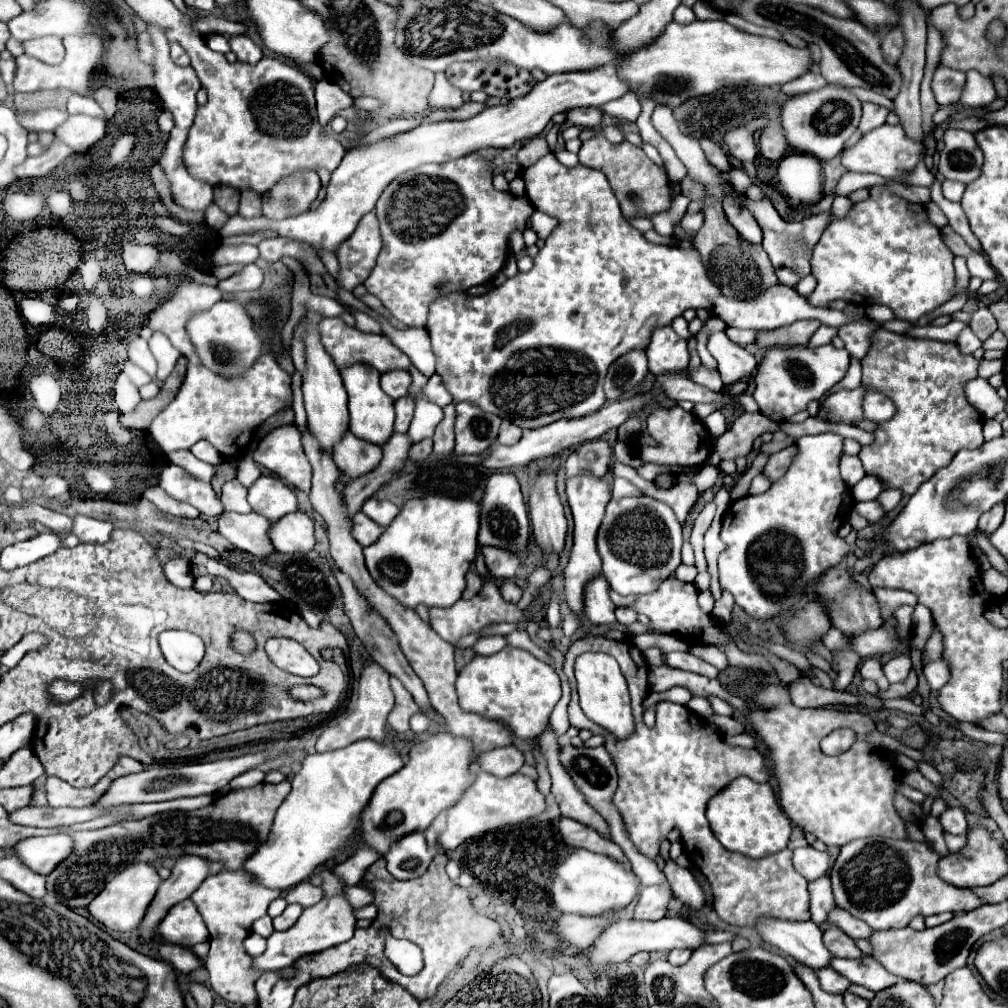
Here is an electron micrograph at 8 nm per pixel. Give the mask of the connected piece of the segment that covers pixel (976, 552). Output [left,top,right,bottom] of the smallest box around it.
[968,536,992,572]

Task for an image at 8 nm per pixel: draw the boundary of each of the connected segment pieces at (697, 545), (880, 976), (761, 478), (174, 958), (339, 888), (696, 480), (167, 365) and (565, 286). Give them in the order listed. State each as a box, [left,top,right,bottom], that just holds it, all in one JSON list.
[[690,502,716,572],[830,956,904,992],[750,474,772,494],[158,944,202,974],[252,868,356,972],[692,464,720,494],[150,332,180,382],[426,154,850,428]]

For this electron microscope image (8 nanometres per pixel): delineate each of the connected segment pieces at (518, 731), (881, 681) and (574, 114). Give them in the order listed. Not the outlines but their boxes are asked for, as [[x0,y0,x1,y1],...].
[[456,648,560,736],[860,658,890,690],[566,108,602,128]]

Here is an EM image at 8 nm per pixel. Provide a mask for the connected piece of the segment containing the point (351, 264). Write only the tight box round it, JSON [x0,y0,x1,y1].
[336,214,382,290]

